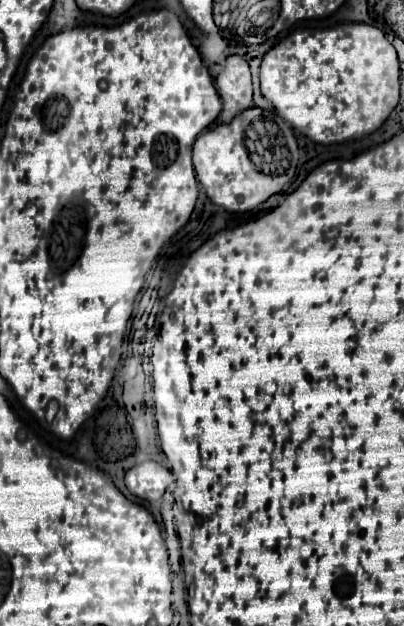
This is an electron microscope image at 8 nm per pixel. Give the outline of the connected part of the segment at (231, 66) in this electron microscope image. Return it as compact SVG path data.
M229 56L225 68L215 78L215 88L223 100L221 120L227 124L239 112L253 106L253 88L249 64L241 56Z

